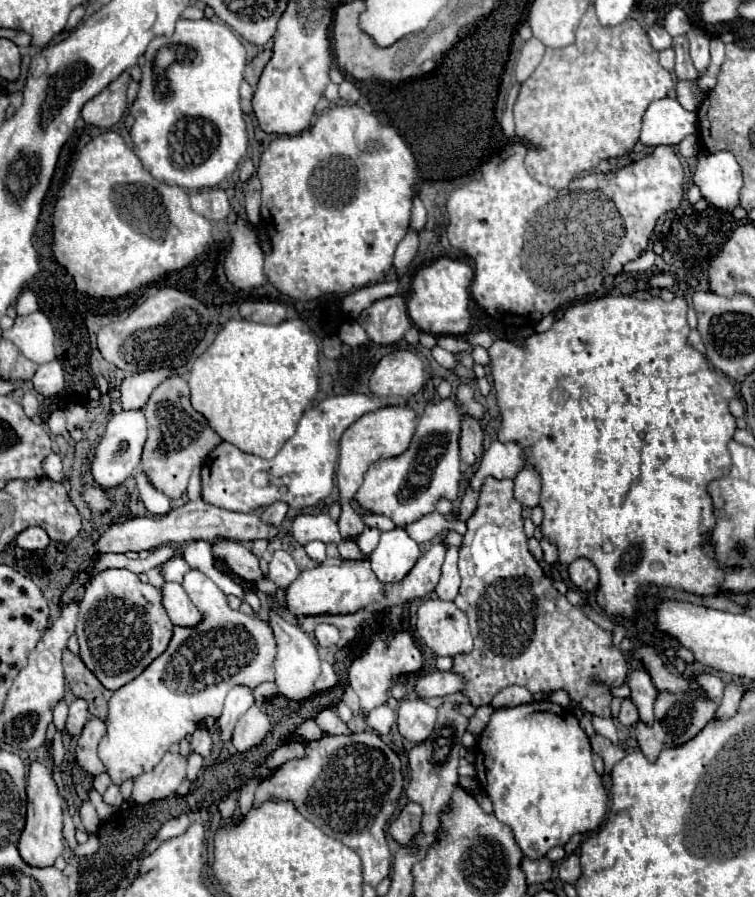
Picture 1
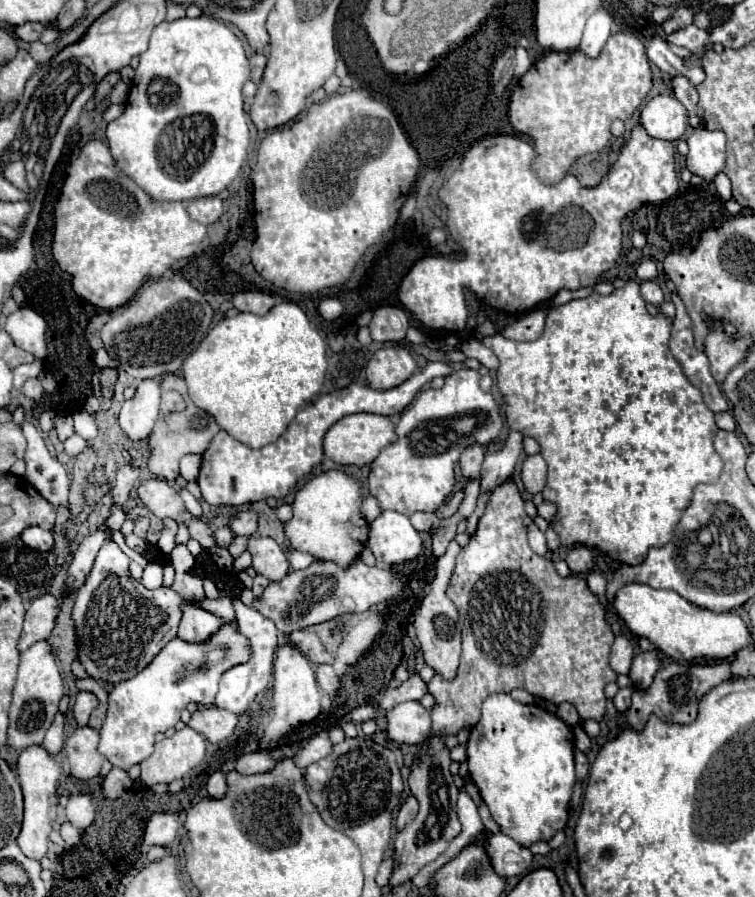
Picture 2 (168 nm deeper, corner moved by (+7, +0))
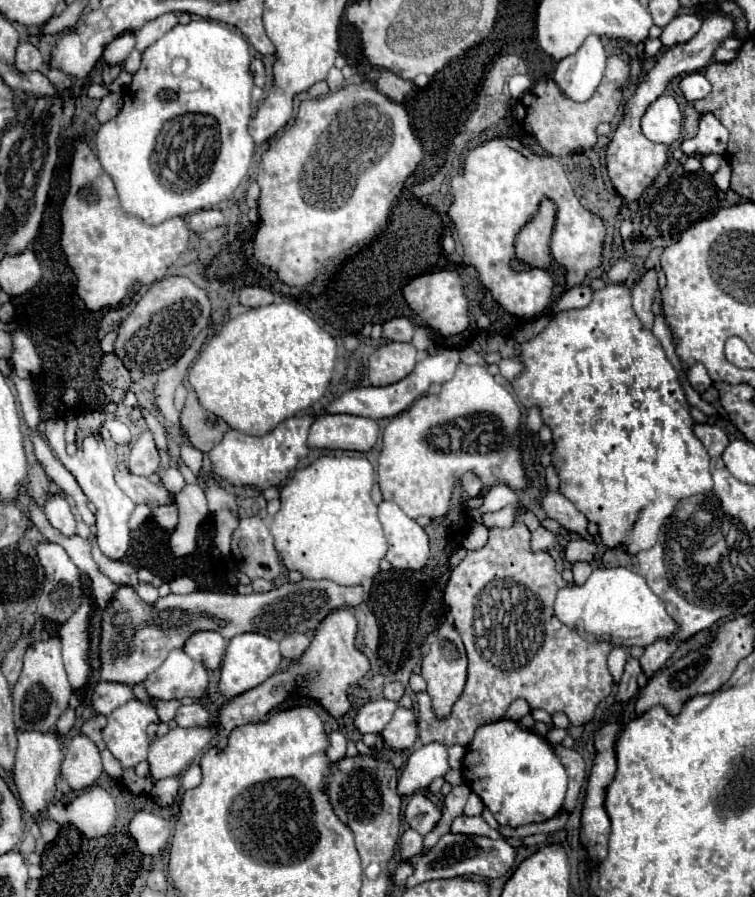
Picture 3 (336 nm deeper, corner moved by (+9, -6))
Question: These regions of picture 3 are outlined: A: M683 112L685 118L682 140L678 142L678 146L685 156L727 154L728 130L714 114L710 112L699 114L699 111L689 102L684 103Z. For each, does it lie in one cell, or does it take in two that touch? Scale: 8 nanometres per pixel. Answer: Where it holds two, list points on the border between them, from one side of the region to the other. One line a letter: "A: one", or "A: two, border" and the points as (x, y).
A: two, border (700, 114), (695, 134), (691, 138), (682, 139)

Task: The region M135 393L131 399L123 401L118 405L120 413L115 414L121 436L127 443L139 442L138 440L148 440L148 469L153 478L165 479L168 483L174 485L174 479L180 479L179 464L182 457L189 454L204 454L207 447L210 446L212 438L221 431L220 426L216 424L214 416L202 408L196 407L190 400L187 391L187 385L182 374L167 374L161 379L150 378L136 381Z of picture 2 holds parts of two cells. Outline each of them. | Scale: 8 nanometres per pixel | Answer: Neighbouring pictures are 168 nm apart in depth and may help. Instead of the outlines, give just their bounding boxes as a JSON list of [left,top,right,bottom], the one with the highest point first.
[[147,374,221,485],[115,378,161,443]]

